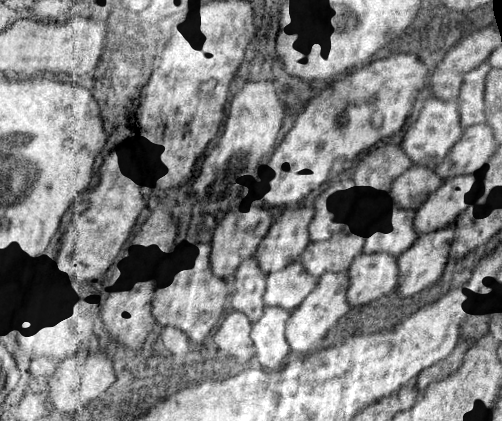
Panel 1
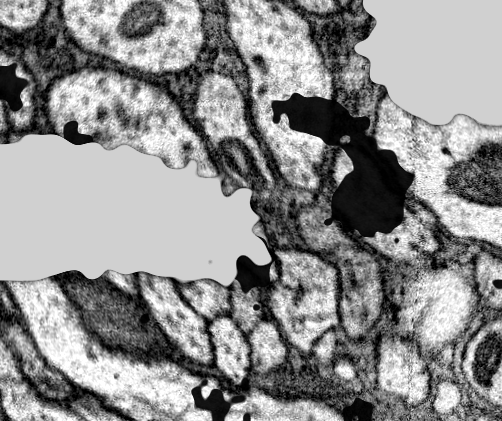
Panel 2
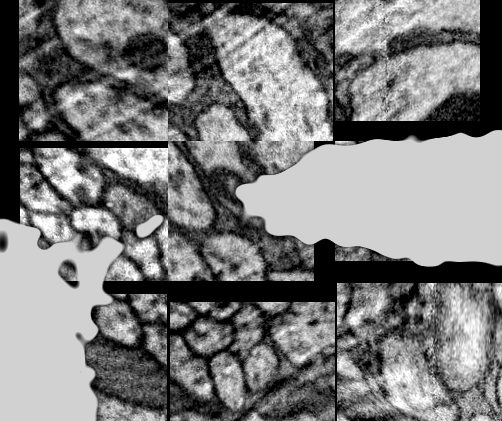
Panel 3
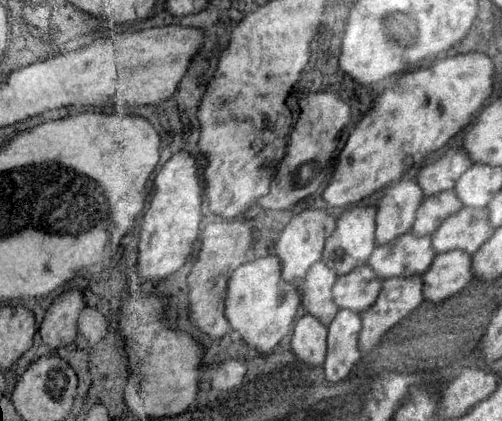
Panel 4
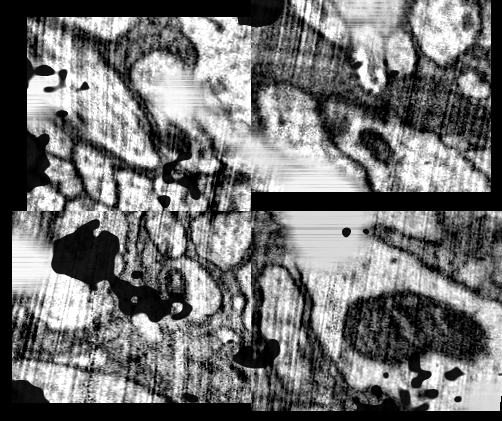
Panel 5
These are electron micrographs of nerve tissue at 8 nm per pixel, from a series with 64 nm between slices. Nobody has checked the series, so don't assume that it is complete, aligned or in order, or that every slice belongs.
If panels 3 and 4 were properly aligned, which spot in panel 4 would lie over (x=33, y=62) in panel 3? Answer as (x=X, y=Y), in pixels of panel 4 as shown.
(x=498, y=36)

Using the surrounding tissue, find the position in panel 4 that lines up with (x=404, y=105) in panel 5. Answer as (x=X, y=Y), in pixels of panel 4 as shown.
(x=307, y=391)

